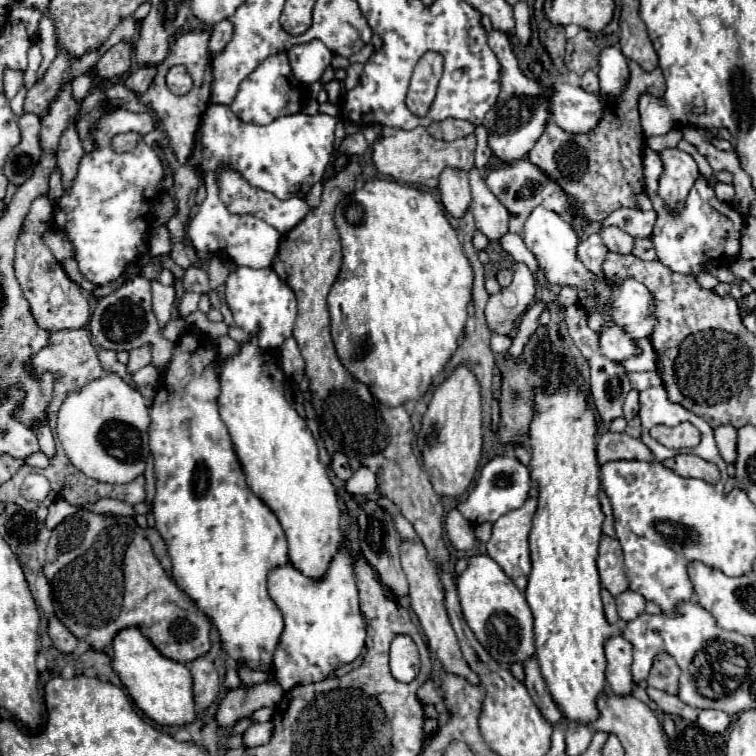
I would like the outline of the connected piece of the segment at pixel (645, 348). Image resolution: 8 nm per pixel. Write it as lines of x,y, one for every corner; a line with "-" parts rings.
648,339
635,340
641,348
641,353
632,356
623,362
628,372
645,372
657,369
657,356
651,342

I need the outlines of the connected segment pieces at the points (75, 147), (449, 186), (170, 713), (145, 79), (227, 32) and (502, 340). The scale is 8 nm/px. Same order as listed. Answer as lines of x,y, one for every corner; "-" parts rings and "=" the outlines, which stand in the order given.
70,124
68,130
60,138
60,146
58,146
58,152
56,152
58,168
62,172
62,186
64,186
64,190
72,188
72,182
76,178
78,162
80,162
82,154
84,154
84,150
82,150
82,144
78,140
76,128
74,128
74,124
=
444,168
438,182
438,192
444,208
460,218
470,206
470,174
460,168
=
122,628
112,640
112,668
120,676
136,706
160,726
182,726
194,720
192,676
186,664
162,656
156,646
136,628
=
156,64
140,66
136,72
130,72
130,74
128,74
128,78
126,78
126,86
130,86
134,92
142,94
142,92
146,92
148,86
152,84
156,72
158,72
158,66
156,66
=
228,20
212,26
212,38
210,38
210,54
216,56
220,50
224,50
226,42
232,38
232,24
=
492,334
492,342
490,342
490,348
494,354
504,354
508,348
510,348
512,340
510,336
500,336
500,334

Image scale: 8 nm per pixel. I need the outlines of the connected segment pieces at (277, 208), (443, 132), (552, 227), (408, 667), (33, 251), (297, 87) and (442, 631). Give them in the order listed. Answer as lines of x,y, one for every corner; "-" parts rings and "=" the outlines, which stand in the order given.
220,170
220,174
218,174
220,198
222,198
222,202
228,206
228,210
230,210
232,214
244,214
244,212
248,212
248,214
252,214
252,216
256,216
256,218
268,222
270,226
274,226
280,234
292,230
292,228
294,228
298,222
302,222
304,216
308,214
310,206
308,206
302,198
292,196
292,198
288,198
288,200
280,200
280,198
276,198
274,194
268,194
268,192
264,192
264,190
256,190
256,188
248,186
248,182
244,182
244,180
238,178
238,176
240,176
240,174
236,174
234,170
=
448,118
444,122
434,122
428,132
438,138
438,140
456,140
456,138
462,138
462,136
468,136
474,132
474,126
470,122
464,122
464,120
454,120
454,118
=
542,206
534,208
534,212
528,216
524,230
522,230
522,240
526,244
526,248
536,256
540,270
546,274
548,282
552,284
560,284
560,286
576,286
578,296
584,294
592,294
594,286
592,286
592,274
582,266
582,262
576,258
576,246
578,246
578,236
572,230
572,226
568,222
564,222
556,212
550,212
=
396,636
390,650
390,672
398,682
412,682
418,674
420,658
418,648
408,636
=
40,196
32,202
30,212
24,220
20,238
16,242
16,278
20,282
22,294
30,304
30,312
36,320
36,324
48,332
60,332
60,330
78,330
84,328
90,322
90,302
82,288
74,284
62,270
62,264
52,256
50,248
42,242
42,234
48,228
50,216
54,212
54,204
=
276,54
264,60
242,84
236,94
236,100
230,104
232,112
244,120
254,124
268,124
284,114
298,112
302,108
302,84
298,84
288,66
286,54
=
402,542
400,544
400,560
402,560
402,568
404,568
404,574
406,574
408,586
410,586
410,592
408,592
410,606
412,606
412,610
416,612
416,616
418,616
418,620
422,624
422,630
424,630
424,634
428,638
430,650
434,650
436,658
442,662
444,672
454,674
454,676
462,676
474,686
480,684
478,676
470,670
470,666
462,658
456,634
454,634
454,630
450,626
450,620
448,620
448,614
446,614
446,608
444,608
444,592
440,590
440,578
436,574
436,566
426,556
424,544

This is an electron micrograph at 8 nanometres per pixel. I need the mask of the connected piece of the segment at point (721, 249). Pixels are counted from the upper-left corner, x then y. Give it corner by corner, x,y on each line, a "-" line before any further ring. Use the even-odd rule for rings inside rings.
650,148
644,150
644,178
646,178
646,194
650,196
654,210
658,212
656,226
652,230
650,240
656,246
660,262
664,262
668,268
680,274
692,274
698,268
704,268
704,262
708,264
706,270
712,270
722,264
730,264
732,258
740,252
740,228
744,224
742,216
724,202
718,202
714,196
714,190
708,186
708,180
698,178
694,184
694,192
688,194
684,208
680,212
670,212
666,202
656,194
656,182
662,170
662,162
658,154
-
736,216
736,222
732,220

